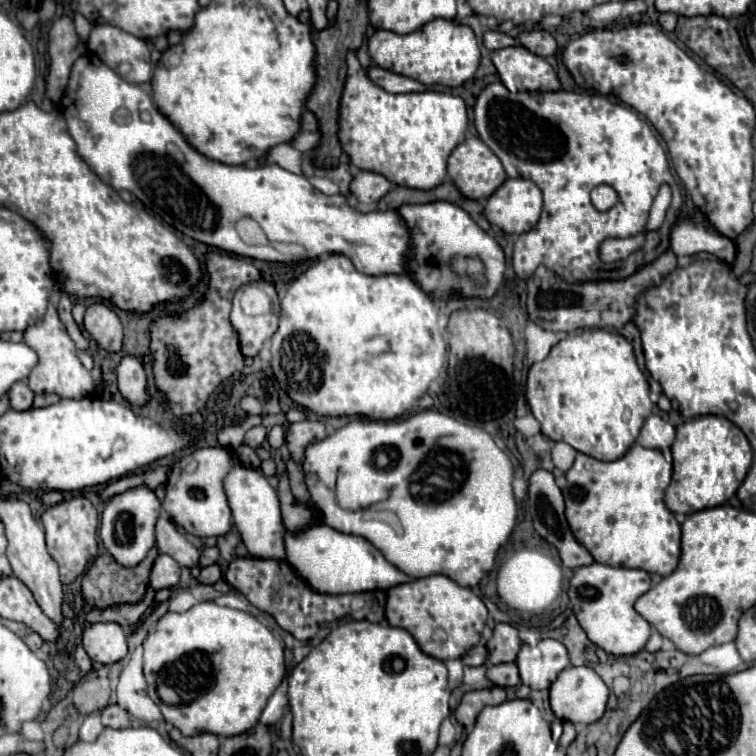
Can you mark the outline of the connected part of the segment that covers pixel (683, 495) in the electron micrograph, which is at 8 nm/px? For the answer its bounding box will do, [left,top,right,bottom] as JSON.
[664,415,752,515]

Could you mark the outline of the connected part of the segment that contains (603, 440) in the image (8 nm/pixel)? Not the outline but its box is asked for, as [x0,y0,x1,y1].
[525,329,652,461]

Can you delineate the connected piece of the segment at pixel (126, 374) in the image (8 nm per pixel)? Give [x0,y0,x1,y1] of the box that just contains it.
[118,355,148,405]

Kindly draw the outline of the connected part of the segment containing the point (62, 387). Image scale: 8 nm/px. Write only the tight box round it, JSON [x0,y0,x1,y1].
[24,301,94,399]

